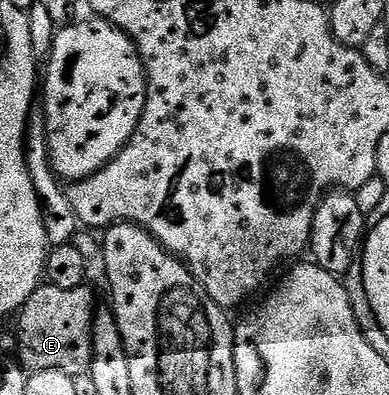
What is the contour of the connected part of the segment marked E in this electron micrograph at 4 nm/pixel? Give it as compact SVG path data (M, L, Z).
M49 284L39 286L32 296L28 296L26 303L18 314L19 318L19 348L16 353L17 361L30 374L45 370L59 370L71 376L85 375L92 360L92 324L96 313L94 294L89 285L80 288L56 288Z

